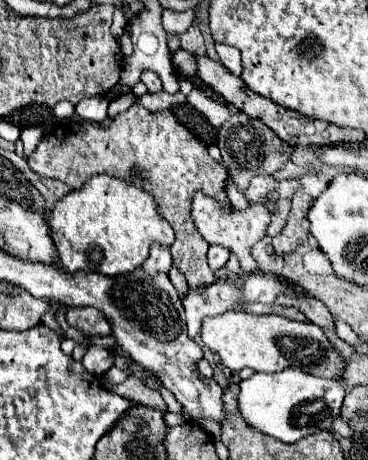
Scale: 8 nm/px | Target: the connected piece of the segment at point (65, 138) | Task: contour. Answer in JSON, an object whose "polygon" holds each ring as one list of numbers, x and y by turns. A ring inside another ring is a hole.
{"polygon":[[131,105,105,127,87,121,65,121,39,143,29,165,39,175,59,179,71,189,79,189,93,175,109,173,149,191,157,201,159,213,175,231,173,265,187,277,189,287,201,287,215,281,215,275,207,265,209,245,195,231,189,207,197,189,219,199,223,205,229,205,229,199,223,193,227,169,209,155,207,146,183,127,171,111,149,113,141,105]]}

